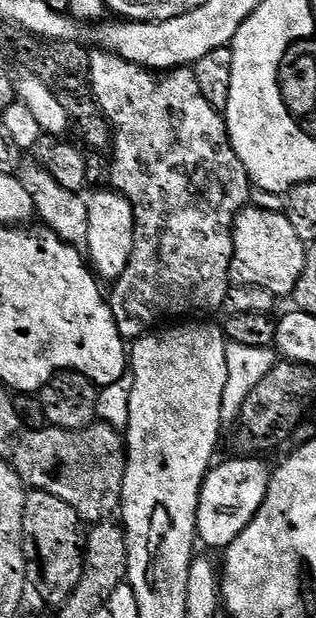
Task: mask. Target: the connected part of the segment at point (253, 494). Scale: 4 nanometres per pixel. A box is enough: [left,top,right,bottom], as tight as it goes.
[197,457,271,549]

